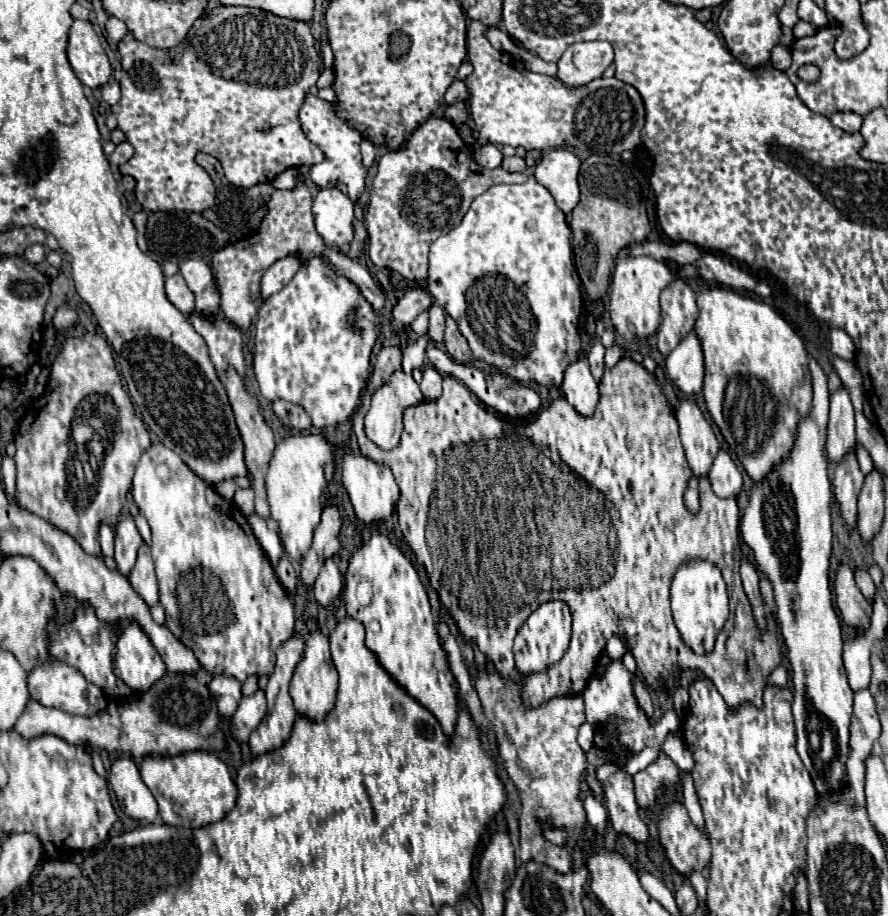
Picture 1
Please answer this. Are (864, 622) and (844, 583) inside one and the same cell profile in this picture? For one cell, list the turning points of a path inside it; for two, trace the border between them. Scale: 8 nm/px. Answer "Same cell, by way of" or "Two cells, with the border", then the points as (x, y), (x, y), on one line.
Same cell, by way of (851, 603)

